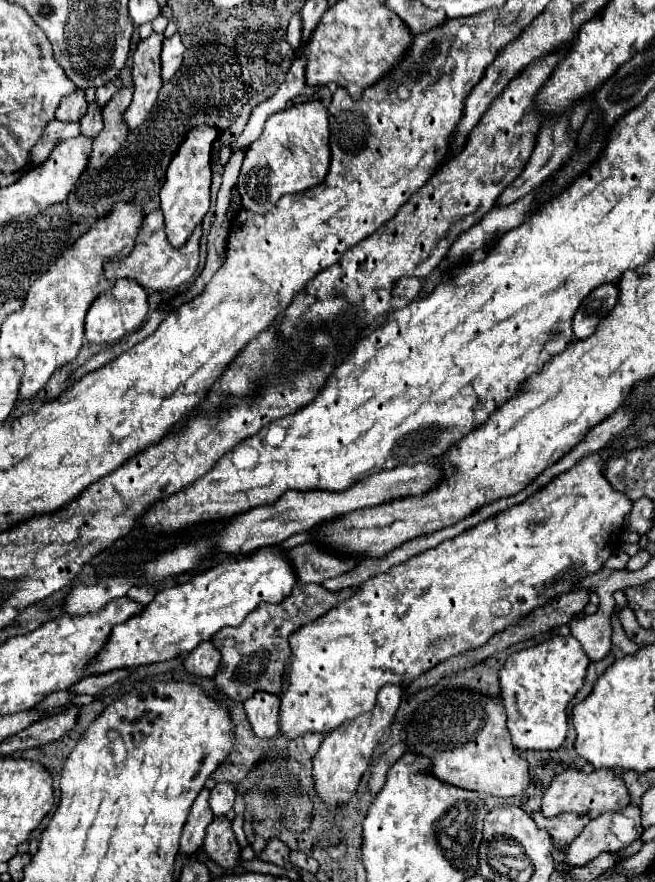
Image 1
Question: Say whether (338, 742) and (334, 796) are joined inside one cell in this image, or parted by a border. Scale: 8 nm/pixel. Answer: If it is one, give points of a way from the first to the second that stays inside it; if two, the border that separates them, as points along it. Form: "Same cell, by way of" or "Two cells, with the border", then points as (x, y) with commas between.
Same cell, by way of (348, 758)

